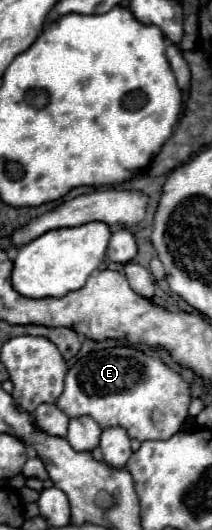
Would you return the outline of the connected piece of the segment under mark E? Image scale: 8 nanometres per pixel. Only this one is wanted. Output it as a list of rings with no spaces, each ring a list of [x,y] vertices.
[[[114,347],[104,351],[94,351],[86,357],[80,357],[68,371],[64,381],[64,391],[58,397],[56,405],[72,419],[88,415],[92,417],[102,429],[120,425],[128,431],[130,439],[148,441],[148,439],[168,439],[174,433],[180,431],[190,405],[190,389],[186,381],[166,367],[158,357],[148,357],[142,351],[136,351],[132,347]]]

